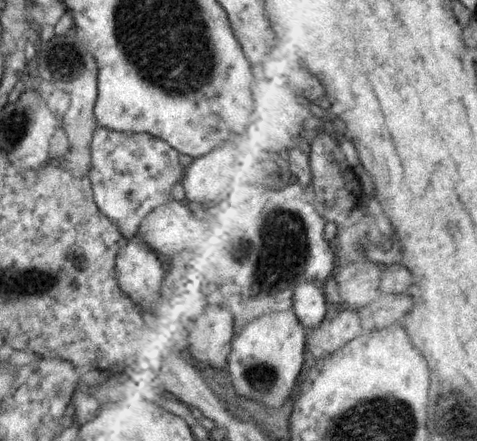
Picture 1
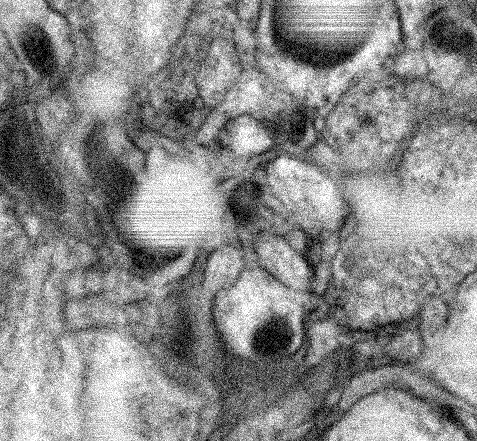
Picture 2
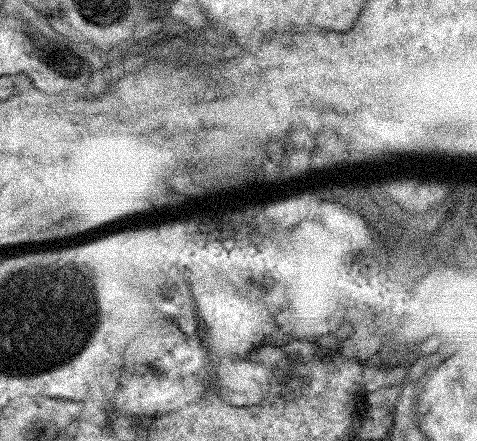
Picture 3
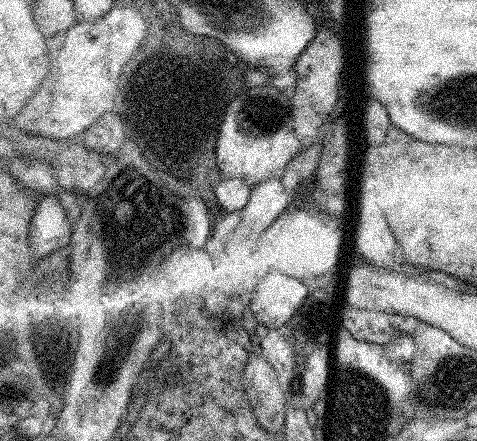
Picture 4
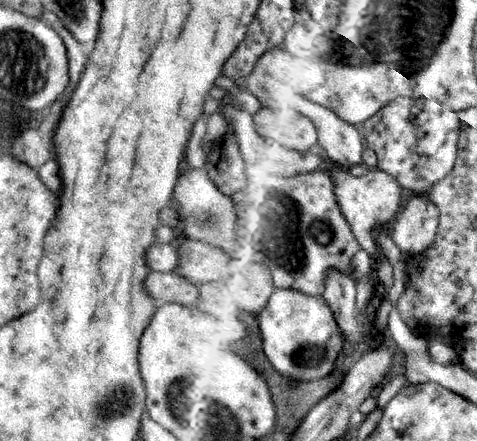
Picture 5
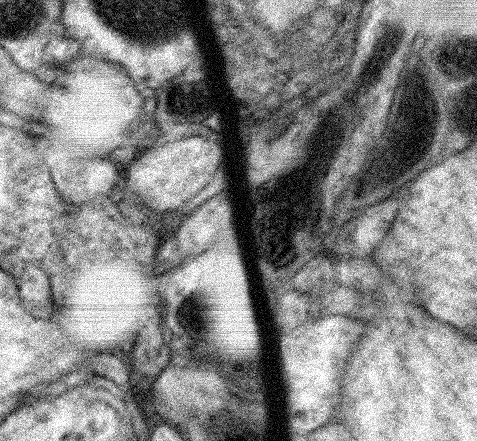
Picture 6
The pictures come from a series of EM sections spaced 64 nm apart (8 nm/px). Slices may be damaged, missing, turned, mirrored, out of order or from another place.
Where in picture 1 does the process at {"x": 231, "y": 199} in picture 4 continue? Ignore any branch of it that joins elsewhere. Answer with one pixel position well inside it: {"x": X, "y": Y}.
{"x": 310, "y": 304}

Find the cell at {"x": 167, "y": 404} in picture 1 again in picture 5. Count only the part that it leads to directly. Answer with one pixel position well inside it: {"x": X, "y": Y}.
{"x": 418, "y": 369}

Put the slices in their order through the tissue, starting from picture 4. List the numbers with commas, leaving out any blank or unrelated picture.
4, 6, 2, 3, 5, 1

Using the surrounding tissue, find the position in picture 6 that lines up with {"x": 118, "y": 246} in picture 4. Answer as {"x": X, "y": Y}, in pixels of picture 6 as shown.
{"x": 305, "y": 203}

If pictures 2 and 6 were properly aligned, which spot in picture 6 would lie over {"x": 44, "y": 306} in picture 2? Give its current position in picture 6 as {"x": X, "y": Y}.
{"x": 377, "y": 292}

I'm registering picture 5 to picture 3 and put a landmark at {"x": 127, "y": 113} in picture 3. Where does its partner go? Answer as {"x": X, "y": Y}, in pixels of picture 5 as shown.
{"x": 127, "y": 88}

